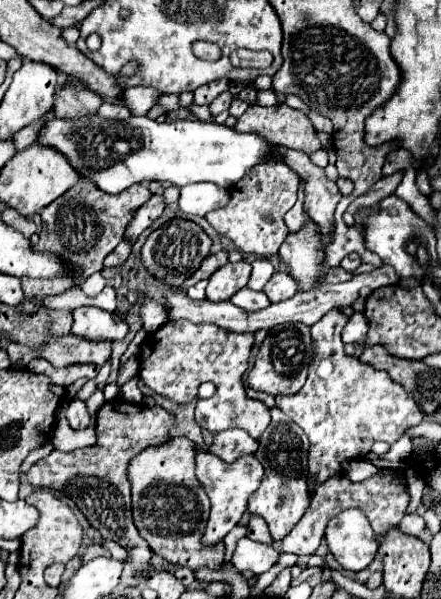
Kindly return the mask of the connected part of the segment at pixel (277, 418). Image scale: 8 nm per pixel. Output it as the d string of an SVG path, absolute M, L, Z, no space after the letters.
M273 407L271 425L263 431L263 437L259 439L259 449L255 453L255 457L265 467L265 477L261 481L261 487L251 495L249 511L267 521L275 543L279 543L307 511L307 505L309 505L307 449L309 449L309 443L305 439L303 429L299 429L297 425L291 425L287 417L277 407Z

